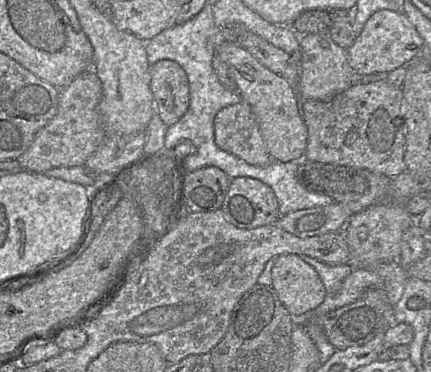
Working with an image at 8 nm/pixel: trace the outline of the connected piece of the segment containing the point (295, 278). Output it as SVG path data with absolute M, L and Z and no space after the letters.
M296 254L277 256L271 279L280 302L294 319L310 314L327 294L315 269Z

